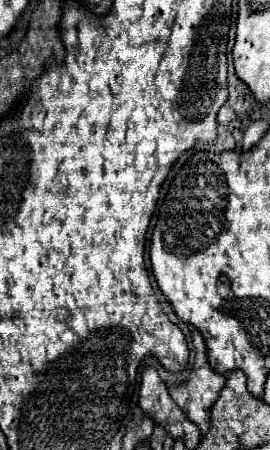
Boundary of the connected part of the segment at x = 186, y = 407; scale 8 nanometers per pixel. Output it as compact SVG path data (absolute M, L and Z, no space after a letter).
M193 327L193 347L195 361L189 379L181 385L169 385L169 395L185 411L185 415L203 431L209 429L209 407L217 399L225 377L211 369L207 361L207 347L203 335Z

